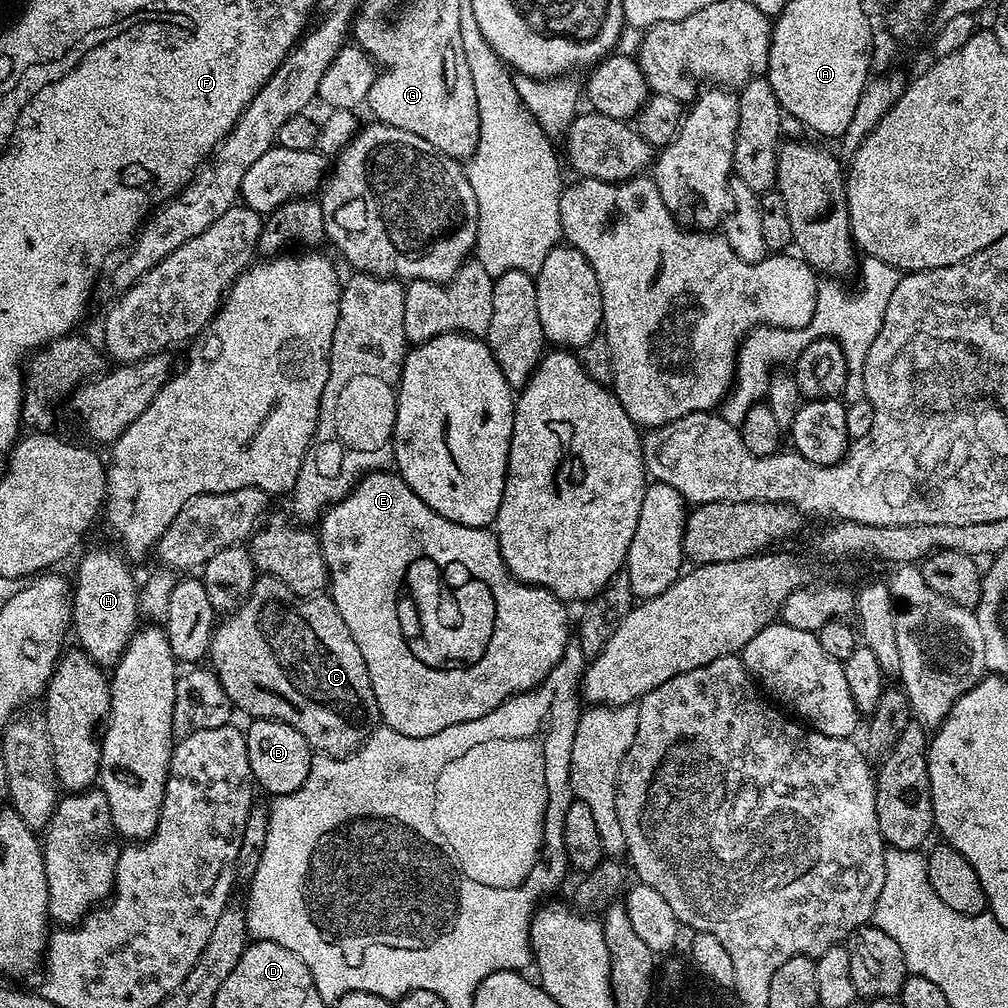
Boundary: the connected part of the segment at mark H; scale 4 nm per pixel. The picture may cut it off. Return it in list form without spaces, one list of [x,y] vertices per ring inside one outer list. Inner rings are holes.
[[[92,548],[76,568],[76,584],[72,588],[72,626],[75,643],[96,665],[115,669],[138,631],[136,619],[141,619],[138,580],[132,577],[129,561],[119,551]]]

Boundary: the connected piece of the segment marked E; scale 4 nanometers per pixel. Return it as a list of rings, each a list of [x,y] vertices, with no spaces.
[[[395,471],[369,472],[362,477],[349,496],[333,504],[320,517],[318,539],[328,567],[330,595],[338,606],[338,614],[342,614],[342,622],[346,622],[354,642],[358,642],[362,658],[366,658],[366,670],[370,674],[370,686],[374,686],[374,698],[378,698],[381,721],[387,727],[398,730],[398,734],[426,738],[430,734],[438,734],[438,730],[446,730],[446,726],[474,722],[474,718],[482,718],[498,710],[498,706],[505,704],[512,696],[537,688],[564,657],[570,642],[565,601],[559,600],[550,590],[513,578],[500,553],[495,531],[462,526],[458,522],[450,522],[450,518],[442,518],[442,514],[430,510],[430,506],[426,506],[426,502],[422,502],[422,498],[418,498],[418,494],[414,494],[414,490],[410,490],[407,482]]]

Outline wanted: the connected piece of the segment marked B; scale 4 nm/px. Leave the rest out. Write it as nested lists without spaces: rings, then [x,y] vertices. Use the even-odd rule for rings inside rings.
[[[253,719],[249,728],[246,728],[246,750],[250,758],[250,770],[255,787],[264,792],[269,792],[269,797],[275,798],[282,794],[294,794],[306,782],[306,774],[310,774],[310,766],[314,750],[290,726],[281,720]]]

